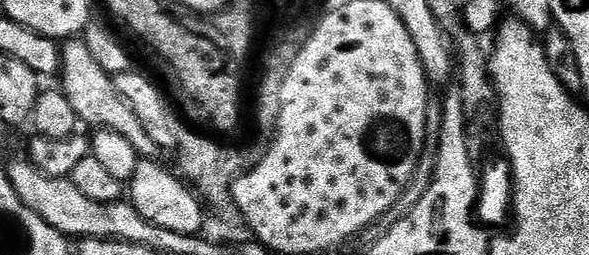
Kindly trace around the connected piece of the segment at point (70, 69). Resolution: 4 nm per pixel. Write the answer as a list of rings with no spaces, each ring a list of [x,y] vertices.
[[[70,39],[61,46],[61,50],[60,78],[62,77],[62,82],[60,82],[60,88],[62,94],[68,99],[68,103],[72,103],[79,122],[83,126],[90,125],[89,127],[94,129],[120,131],[120,135],[124,135],[124,139],[128,139],[128,143],[132,143],[132,147],[136,147],[139,158],[157,158],[160,153],[158,144],[154,142],[152,135],[148,135],[148,131],[144,131],[144,127],[140,124],[136,111],[132,111],[128,99],[124,99],[124,95],[120,95],[120,91],[116,91],[113,76],[106,73],[104,67],[100,67],[100,63],[96,63],[92,51],[88,51],[88,43],[84,39]]]

